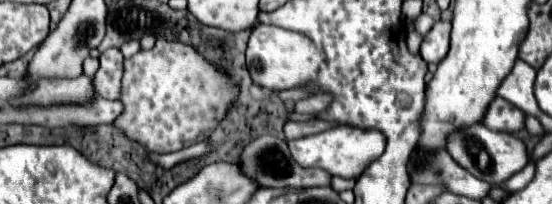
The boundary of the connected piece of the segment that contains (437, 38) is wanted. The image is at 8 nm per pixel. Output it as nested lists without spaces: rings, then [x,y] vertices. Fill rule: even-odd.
[[[438,20],[434,28],[424,36],[420,46],[420,56],[428,64],[438,64],[450,50],[450,22]]]

